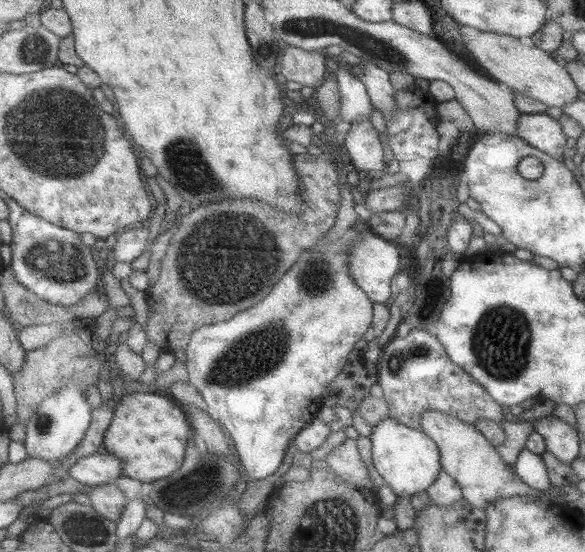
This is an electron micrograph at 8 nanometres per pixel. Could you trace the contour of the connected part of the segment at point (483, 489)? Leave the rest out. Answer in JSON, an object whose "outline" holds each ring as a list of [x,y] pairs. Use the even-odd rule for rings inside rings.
{"outline":[[[430,410],[422,415],[420,426],[421,431],[438,445],[444,471],[460,485],[462,496],[474,507],[485,509],[493,501],[514,495],[535,496],[535,490],[518,478],[513,467],[502,460],[496,447],[476,430],[475,425]]]}

